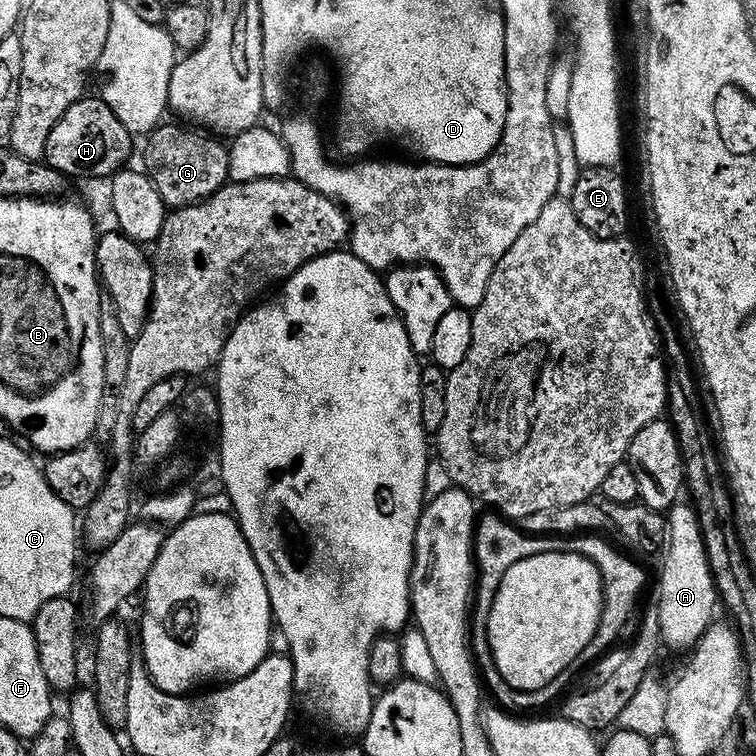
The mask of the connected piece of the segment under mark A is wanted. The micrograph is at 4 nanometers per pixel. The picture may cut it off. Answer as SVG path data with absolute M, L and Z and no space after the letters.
M673 503L666 512L666 551L660 568L660 638L672 648L691 649L708 625L713 623L712 611L718 608L716 588L704 553L700 520L691 503Z

